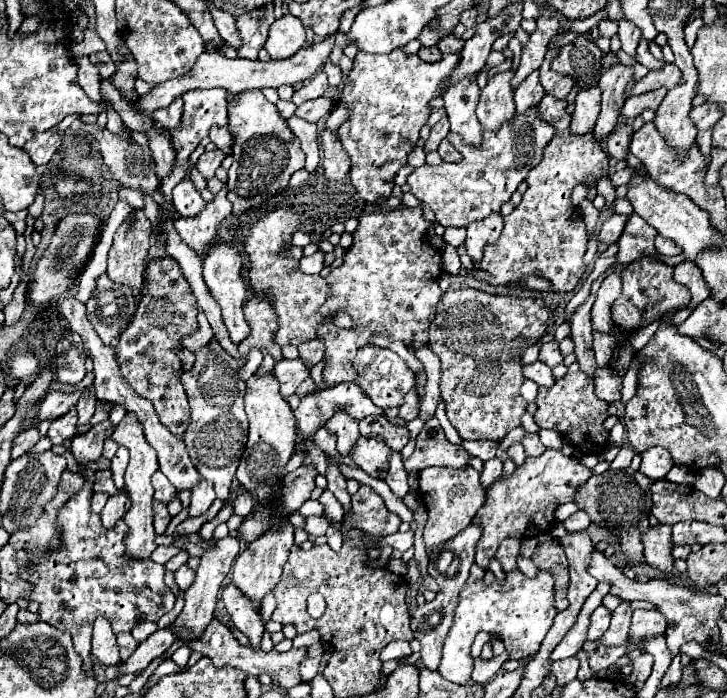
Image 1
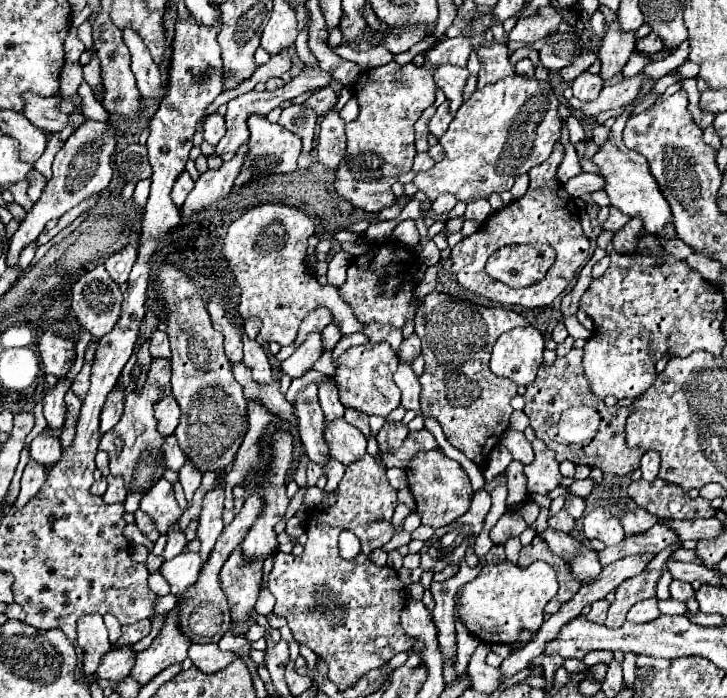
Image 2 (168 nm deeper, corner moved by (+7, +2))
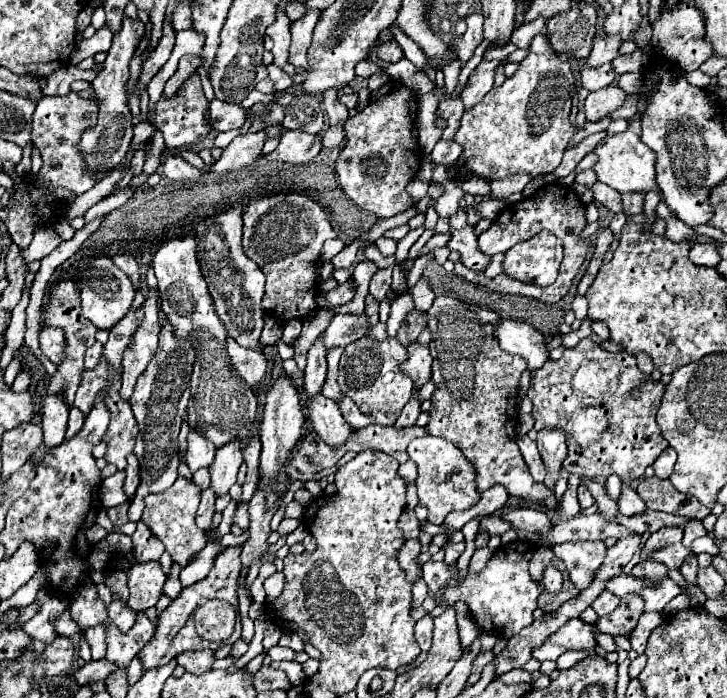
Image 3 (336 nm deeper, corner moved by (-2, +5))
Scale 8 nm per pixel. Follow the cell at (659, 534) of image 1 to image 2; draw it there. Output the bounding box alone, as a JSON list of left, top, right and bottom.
[620,508,658,536]

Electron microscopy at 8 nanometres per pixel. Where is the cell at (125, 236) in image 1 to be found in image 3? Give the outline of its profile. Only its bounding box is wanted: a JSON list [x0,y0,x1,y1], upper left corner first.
[113,255,141,285]

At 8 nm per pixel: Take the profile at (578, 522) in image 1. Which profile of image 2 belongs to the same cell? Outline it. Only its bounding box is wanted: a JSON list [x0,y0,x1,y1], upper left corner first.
[564,496,586,518]

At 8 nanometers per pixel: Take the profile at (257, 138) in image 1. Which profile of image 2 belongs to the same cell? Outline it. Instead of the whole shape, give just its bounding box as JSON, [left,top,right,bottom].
[234,114,302,192]

